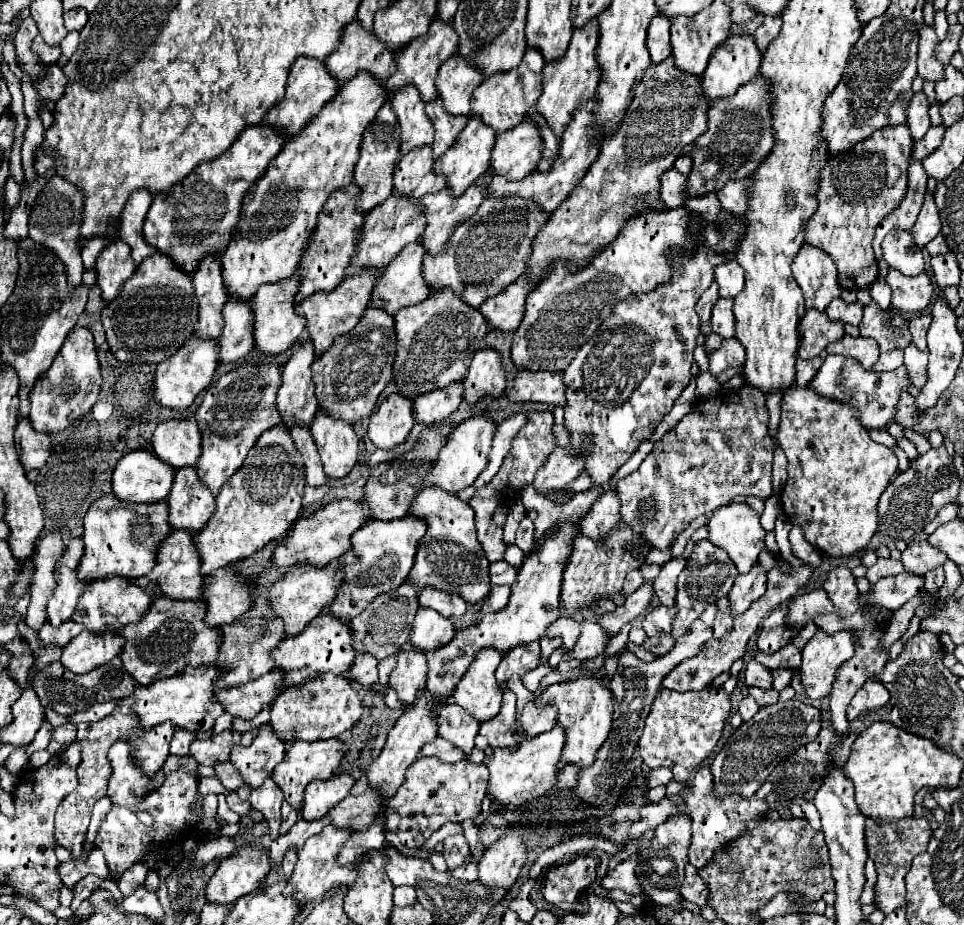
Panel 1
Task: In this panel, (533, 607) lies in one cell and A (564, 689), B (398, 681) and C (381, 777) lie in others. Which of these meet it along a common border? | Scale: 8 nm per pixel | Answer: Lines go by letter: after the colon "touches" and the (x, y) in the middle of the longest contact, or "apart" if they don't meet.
A: apart
B: touches (426, 671)
C: touches (431, 696)

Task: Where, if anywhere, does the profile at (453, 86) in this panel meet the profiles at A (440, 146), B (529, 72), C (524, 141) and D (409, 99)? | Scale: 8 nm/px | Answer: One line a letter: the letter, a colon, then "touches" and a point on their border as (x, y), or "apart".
A: touches (448, 111)
B: touches (472, 95)
C: apart
D: apart

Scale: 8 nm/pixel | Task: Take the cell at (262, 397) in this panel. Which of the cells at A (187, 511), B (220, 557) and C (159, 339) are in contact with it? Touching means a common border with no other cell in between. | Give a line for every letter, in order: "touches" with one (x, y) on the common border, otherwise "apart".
A: touches (203, 483)
B: touches (247, 456)
C: apart

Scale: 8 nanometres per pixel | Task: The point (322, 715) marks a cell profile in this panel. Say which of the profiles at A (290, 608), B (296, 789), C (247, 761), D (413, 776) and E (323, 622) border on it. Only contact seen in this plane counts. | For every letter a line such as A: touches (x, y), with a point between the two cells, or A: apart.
A: apart
B: touches (312, 741)
C: touches (277, 734)
D: apart
E: touches (313, 679)

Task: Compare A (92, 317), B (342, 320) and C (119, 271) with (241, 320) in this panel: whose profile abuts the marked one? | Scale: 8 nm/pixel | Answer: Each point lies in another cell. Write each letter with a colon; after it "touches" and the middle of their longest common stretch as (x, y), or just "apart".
A: apart
B: apart
C: apart

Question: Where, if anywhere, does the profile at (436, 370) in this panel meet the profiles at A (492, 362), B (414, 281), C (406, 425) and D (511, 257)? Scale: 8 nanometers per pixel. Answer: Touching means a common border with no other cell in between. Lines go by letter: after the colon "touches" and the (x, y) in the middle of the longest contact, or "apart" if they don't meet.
A: touches (469, 365)
B: touches (413, 304)
C: touches (404, 396)
D: touches (456, 296)

